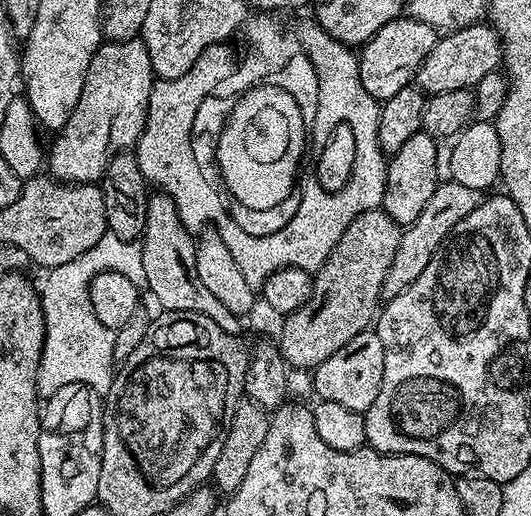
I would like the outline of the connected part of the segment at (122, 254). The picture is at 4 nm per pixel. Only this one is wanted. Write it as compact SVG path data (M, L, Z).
M107 232L97 239L94 247L89 247L85 255L77 255L69 263L61 263L61 267L50 270L46 274L43 285L41 284L41 300L43 303L43 318L45 319L45 339L43 340L43 354L39 360L37 371L37 391L40 398L52 397L61 387L70 385L87 385L94 393L106 395L111 386L111 381L117 372L117 362L113 355L115 335L112 330L97 319L91 302L91 281L98 273L117 271L125 273L132 279L142 278L143 275L143 247L139 241L122 241L117 235Z

